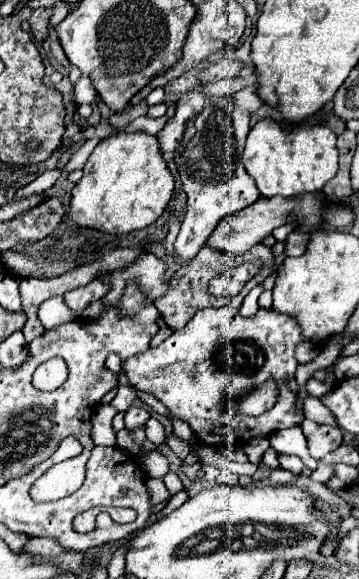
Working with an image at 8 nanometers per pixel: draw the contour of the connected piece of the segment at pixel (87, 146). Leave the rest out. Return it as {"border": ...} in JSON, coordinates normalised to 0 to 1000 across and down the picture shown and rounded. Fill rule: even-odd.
{"border":[[[256,238],[237,244],[237,247],[223,254],[223,257],[198,271],[195,278],[184,285],[187,294],[203,295],[214,292],[231,292],[240,276],[256,264],[262,256],[270,252],[273,245],[284,242],[281,238]]]}

